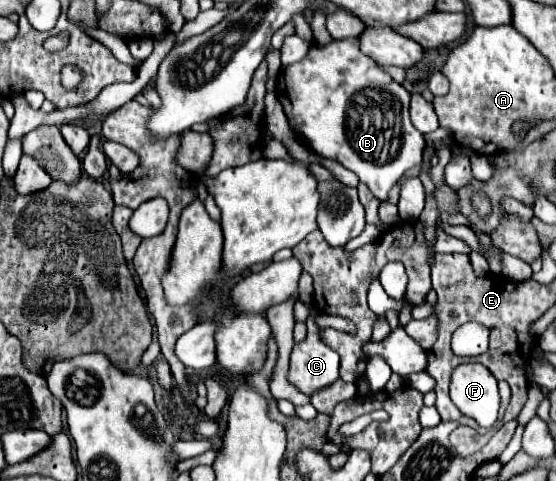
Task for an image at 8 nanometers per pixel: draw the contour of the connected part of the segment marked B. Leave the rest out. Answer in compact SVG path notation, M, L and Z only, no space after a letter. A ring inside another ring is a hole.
M360 38L332 40L324 46L314 42L304 60L286 66L280 72L280 80L284 82L286 92L286 98L280 100L284 102L290 126L294 126L292 130L296 130L296 134L314 152L326 158L334 158L344 168L352 170L378 200L386 200L390 188L398 182L398 178L408 168L422 162L424 136L410 122L410 92L398 82L394 82L390 74L384 72L374 60L360 52Z

